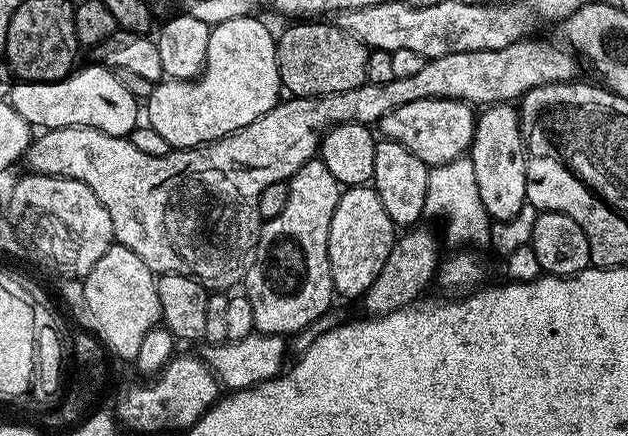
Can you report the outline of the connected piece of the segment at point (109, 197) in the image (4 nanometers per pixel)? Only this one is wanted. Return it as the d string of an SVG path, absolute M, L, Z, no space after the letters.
M523 39L499 49L456 51L432 57L426 60L420 71L404 79L394 77L388 83L367 81L360 87L352 87L352 91L336 91L336 95L290 95L279 100L272 111L260 115L256 123L240 127L240 131L221 137L219 141L207 141L195 149L171 148L164 155L144 155L144 151L136 151L129 137L113 137L83 125L47 129L39 132L26 148L25 168L32 173L80 179L80 183L92 187L92 195L104 203L104 211L108 211L112 219L115 242L128 247L128 251L136 251L136 255L144 259L155 275L188 275L202 282L207 290L230 291L233 285L241 286L245 282L250 262L254 260L258 231L264 224L260 215L260 195L264 187L281 181L289 182L296 171L304 167L304 163L315 160L320 153L322 138L331 129L337 125L377 126L384 115L392 115L396 107L404 107L404 103L416 103L416 99L447 97L453 101L464 101L471 107L489 107L517 102L523 93L536 87L577 78L580 61L569 48L534 40Z

